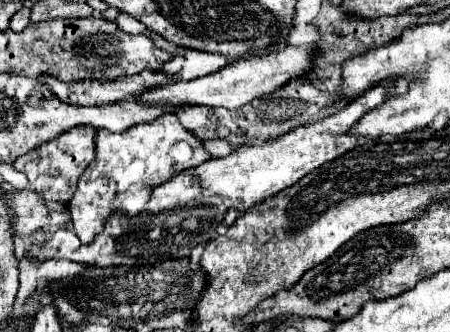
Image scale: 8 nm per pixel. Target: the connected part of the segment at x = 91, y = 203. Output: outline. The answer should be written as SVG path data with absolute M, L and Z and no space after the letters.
M166 113L150 123L140 123L124 133L98 129L96 159L86 167L78 181L78 189L68 203L72 225L81 243L86 245L104 229L108 217L116 211L138 215L150 201L152 187L172 179L180 171L212 159L204 143L194 137L176 115Z

